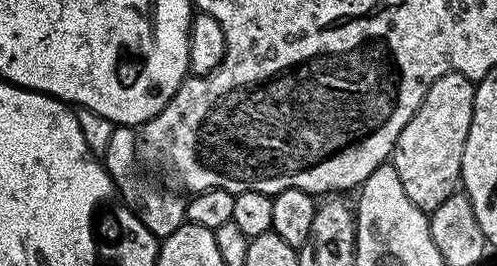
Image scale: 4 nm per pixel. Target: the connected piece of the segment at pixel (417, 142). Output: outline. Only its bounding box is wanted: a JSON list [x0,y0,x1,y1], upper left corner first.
[392,71,475,212]

